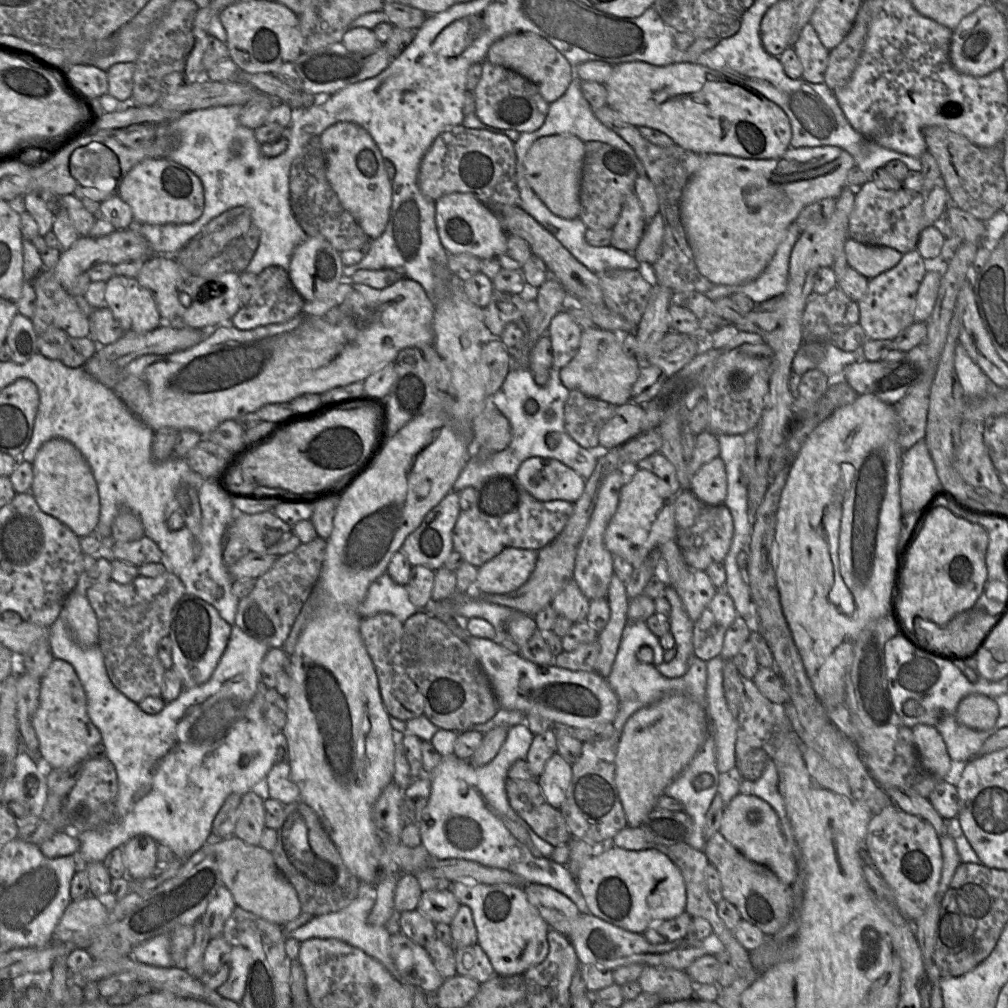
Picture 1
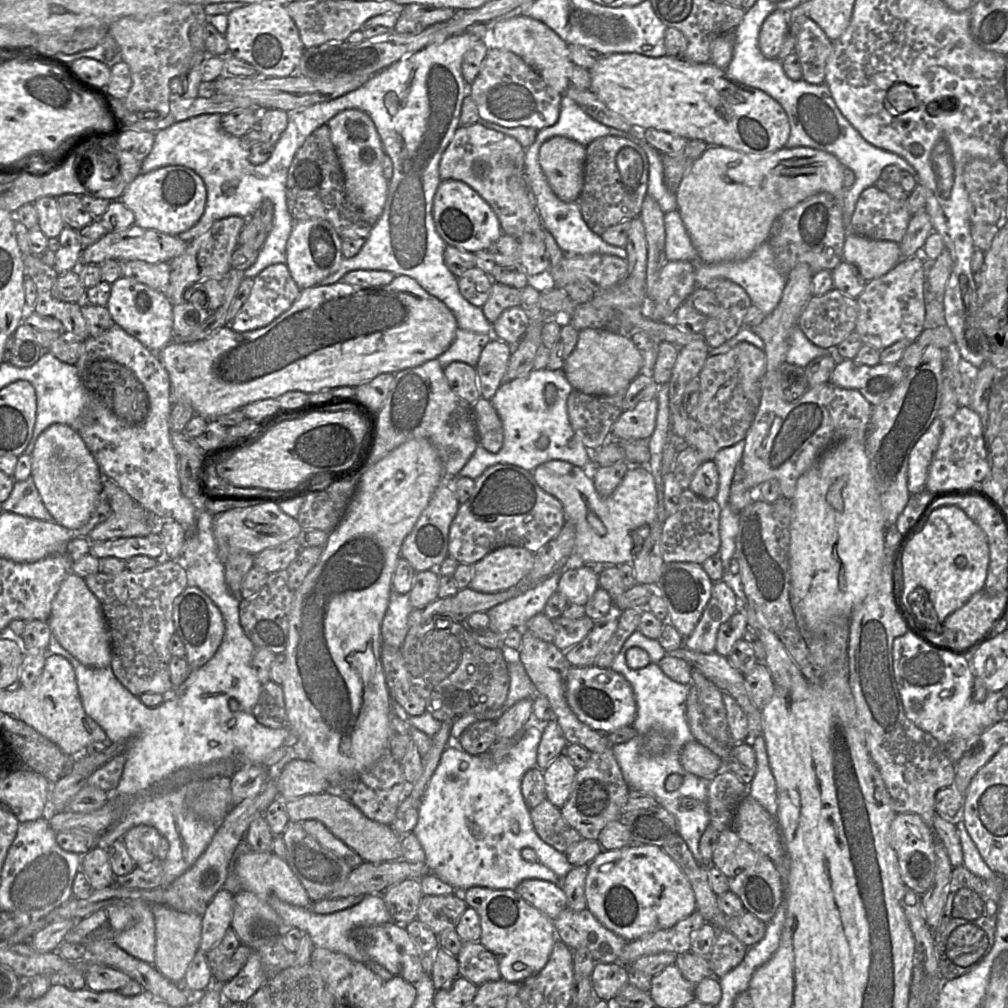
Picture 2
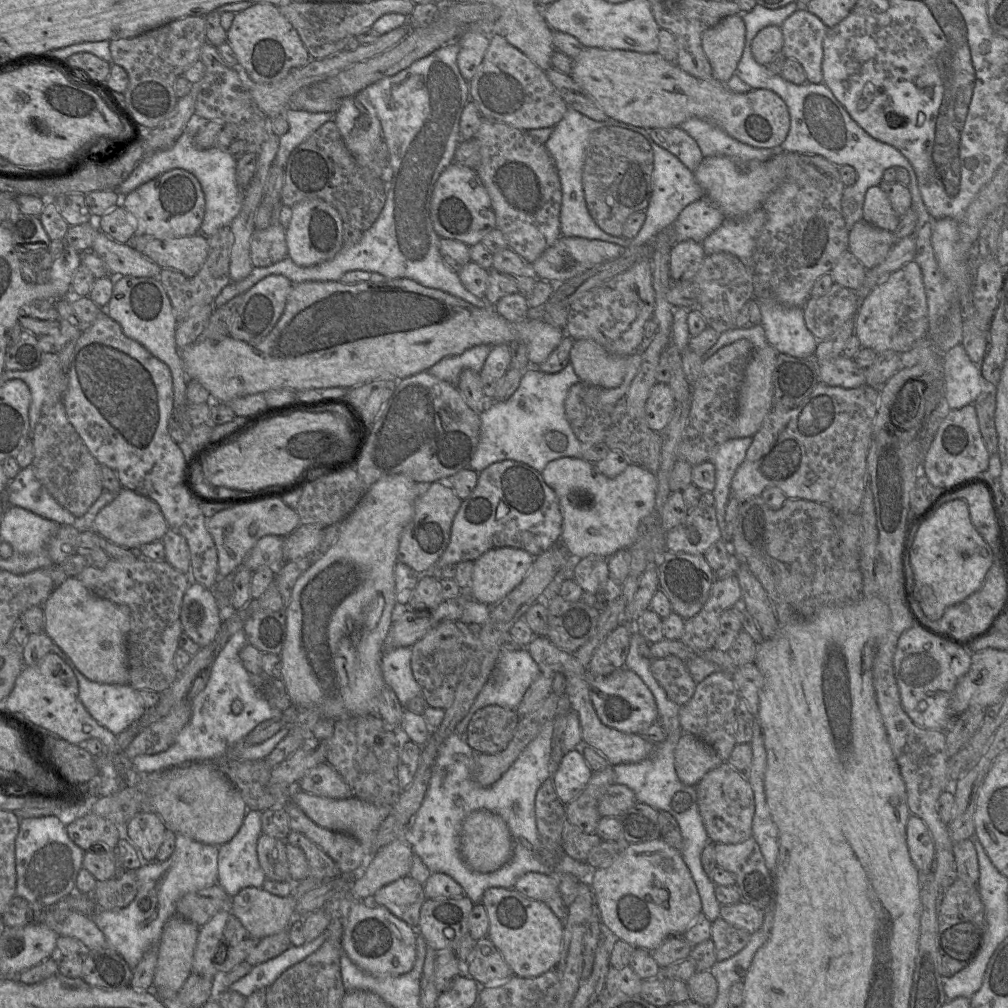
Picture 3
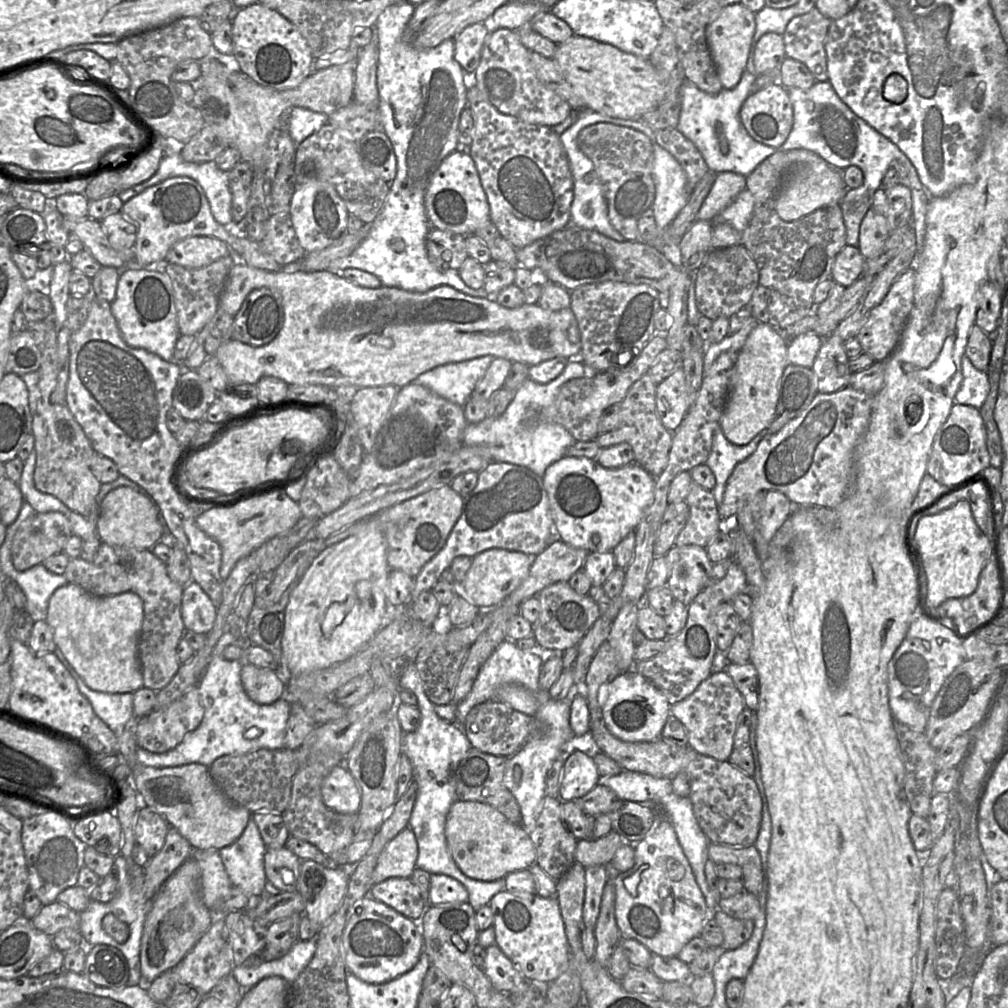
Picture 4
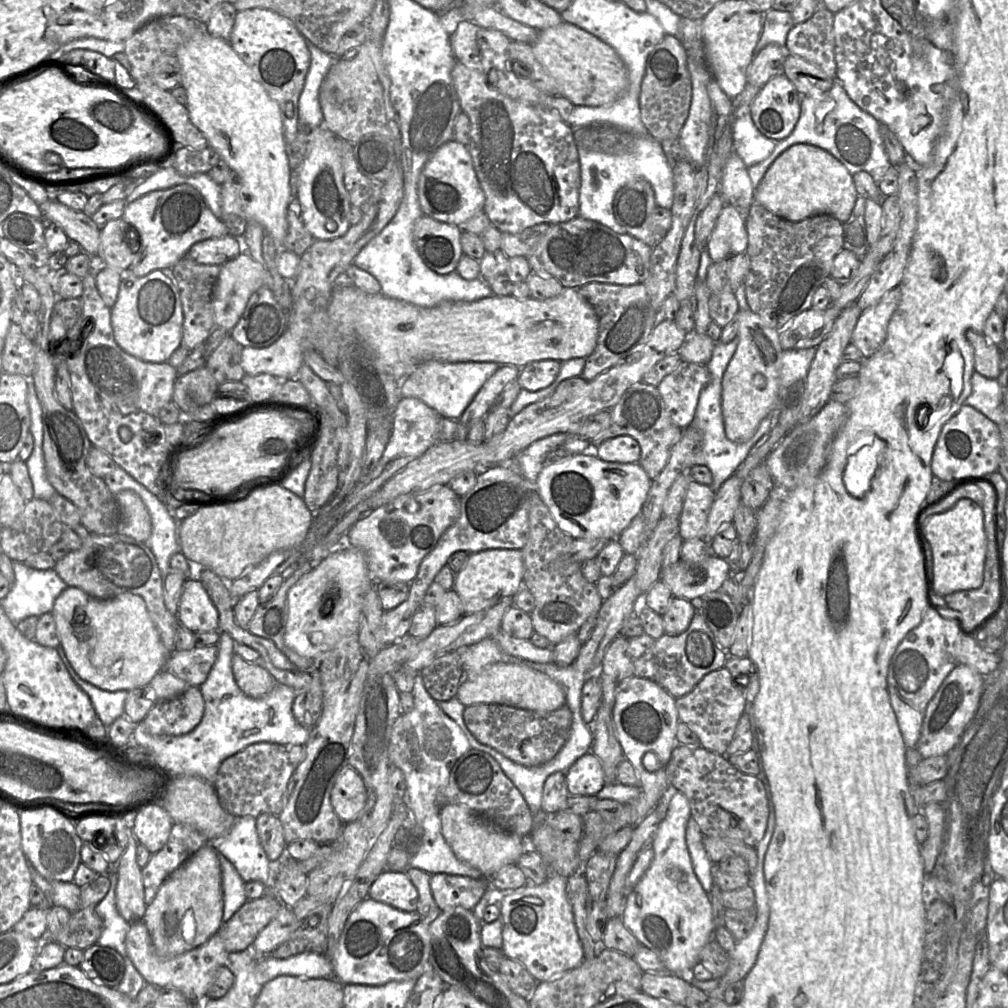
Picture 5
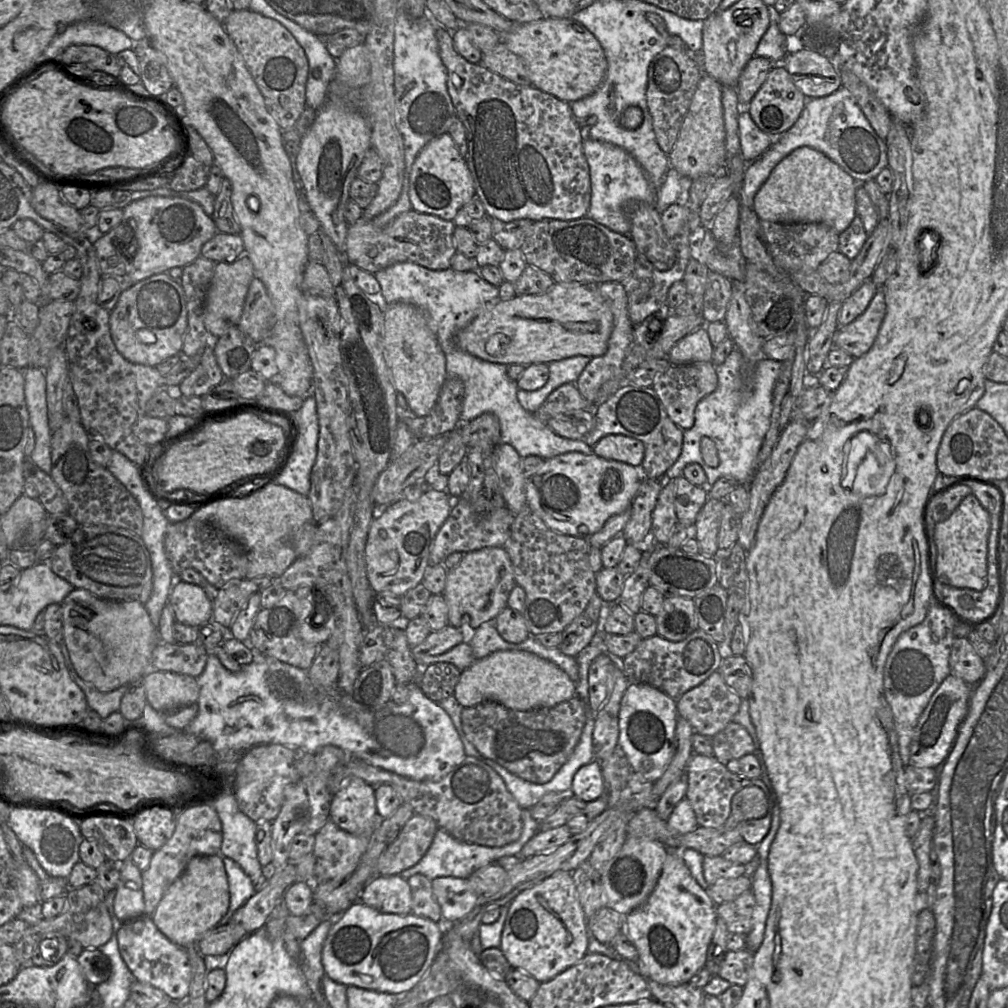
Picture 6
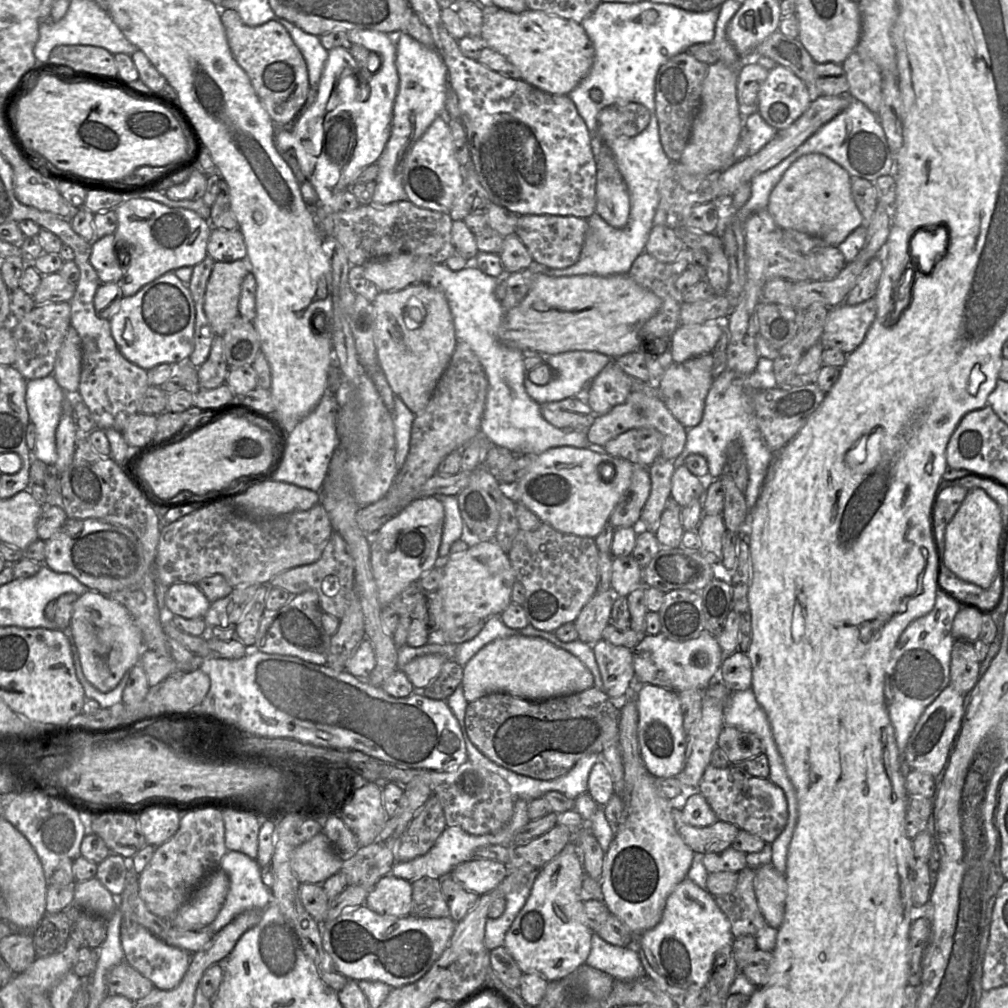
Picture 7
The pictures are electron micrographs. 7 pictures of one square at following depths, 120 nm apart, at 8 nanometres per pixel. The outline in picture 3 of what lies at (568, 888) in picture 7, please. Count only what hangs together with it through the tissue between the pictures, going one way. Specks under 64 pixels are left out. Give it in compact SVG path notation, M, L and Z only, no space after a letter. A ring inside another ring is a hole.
M492 887L480 902L489 917L488 938L495 944L514 975L537 977L555 969L561 955L564 922L544 901L530 899L515 888Z

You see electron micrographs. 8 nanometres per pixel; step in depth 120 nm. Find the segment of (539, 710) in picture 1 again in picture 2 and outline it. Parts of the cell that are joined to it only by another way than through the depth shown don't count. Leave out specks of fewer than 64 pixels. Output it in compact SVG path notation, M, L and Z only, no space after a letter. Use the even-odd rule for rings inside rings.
M571 667L566 681L566 699L576 716L591 728L609 733L631 726L637 715L633 688L628 680L611 668Z

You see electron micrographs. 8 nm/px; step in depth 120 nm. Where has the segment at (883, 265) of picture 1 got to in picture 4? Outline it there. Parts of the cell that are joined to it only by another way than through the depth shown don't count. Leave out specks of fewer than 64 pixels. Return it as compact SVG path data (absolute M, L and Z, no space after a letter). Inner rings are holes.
M872 207L864 216L859 230L858 249L865 259L875 257L890 236L887 219Z

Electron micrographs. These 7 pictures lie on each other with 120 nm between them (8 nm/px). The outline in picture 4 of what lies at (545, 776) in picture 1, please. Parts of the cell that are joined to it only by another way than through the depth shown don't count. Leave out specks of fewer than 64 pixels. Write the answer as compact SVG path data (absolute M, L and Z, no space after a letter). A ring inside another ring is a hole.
M573 751L564 765L559 798L561 801L580 799L602 780L593 757L582 751Z

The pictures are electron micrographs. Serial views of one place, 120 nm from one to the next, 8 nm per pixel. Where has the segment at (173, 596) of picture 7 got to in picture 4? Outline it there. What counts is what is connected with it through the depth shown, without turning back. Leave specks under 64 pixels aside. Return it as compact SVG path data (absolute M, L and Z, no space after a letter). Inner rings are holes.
M191 580L184 586L181 616L186 629L206 634L212 629L216 615L216 605L198 583Z

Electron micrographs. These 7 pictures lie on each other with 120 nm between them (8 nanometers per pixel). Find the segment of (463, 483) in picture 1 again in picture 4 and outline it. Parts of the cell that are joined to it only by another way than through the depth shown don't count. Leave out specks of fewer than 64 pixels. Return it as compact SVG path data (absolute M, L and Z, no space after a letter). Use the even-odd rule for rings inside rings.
M579 358L569 359L562 373L554 380L539 384L527 378L517 389L514 399L505 412L496 418L486 417L479 423L468 424L463 434L463 444L466 446L484 446L490 449L492 462L505 462L526 467L542 477L546 469L557 460L566 456L567 450L576 442L571 433L555 422L555 400L563 384L571 379L585 377L589 373Z

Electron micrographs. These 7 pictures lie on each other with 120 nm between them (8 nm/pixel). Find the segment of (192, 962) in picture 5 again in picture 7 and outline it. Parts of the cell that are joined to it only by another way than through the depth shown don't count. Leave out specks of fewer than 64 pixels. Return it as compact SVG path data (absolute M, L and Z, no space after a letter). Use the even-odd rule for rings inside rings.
M122 921L120 935L124 960L150 980L155 988L172 990L181 983L188 971L193 953L166 944L147 928L132 921Z

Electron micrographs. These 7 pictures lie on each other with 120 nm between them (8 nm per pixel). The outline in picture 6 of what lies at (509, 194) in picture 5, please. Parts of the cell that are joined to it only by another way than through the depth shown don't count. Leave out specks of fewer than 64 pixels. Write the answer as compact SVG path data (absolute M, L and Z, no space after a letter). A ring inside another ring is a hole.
M427 7L425 17L434 27L439 55L447 72L447 89L456 115L466 129L466 161L475 183L476 195L483 203L486 215L503 222L517 219L576 220L587 217L591 181L583 152L586 135L582 135L582 128L576 122L570 104L532 85L522 86L511 82L481 63L468 62L456 50L452 32L440 24Z

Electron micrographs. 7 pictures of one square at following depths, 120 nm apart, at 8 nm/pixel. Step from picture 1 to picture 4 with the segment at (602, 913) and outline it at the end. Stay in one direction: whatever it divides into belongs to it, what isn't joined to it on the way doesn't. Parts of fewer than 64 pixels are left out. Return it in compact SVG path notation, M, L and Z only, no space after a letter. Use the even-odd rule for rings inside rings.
M659 819L649 834L635 845L635 863L630 870L618 874L615 880L615 889L615 917L621 937L639 941L652 954L677 957L685 944L692 938L700 936L708 918L705 897L669 819Z

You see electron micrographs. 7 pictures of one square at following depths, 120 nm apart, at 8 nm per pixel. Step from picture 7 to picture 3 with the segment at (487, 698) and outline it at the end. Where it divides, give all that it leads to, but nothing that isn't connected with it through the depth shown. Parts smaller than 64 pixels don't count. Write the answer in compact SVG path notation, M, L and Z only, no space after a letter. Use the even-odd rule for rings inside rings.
M488 705L472 716L463 737L474 752L495 754L508 746L520 719L515 709Z

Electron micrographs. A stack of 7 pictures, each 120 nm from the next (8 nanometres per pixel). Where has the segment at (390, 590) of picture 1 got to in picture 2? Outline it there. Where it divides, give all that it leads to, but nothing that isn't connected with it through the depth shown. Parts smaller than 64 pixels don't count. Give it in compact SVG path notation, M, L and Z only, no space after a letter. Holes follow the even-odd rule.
M392 590L381 624L382 643L401 648L409 629L408 616L412 610L408 593Z

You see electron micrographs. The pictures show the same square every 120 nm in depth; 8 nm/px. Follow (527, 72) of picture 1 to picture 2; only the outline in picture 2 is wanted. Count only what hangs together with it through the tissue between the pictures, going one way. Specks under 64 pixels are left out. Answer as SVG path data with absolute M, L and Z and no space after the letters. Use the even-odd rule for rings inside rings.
M518 15L503 20L496 24L493 32L488 36L487 46L507 50L518 55L538 72L551 88L562 95L570 86L569 76L573 63L570 58L568 44L541 21L526 15Z

